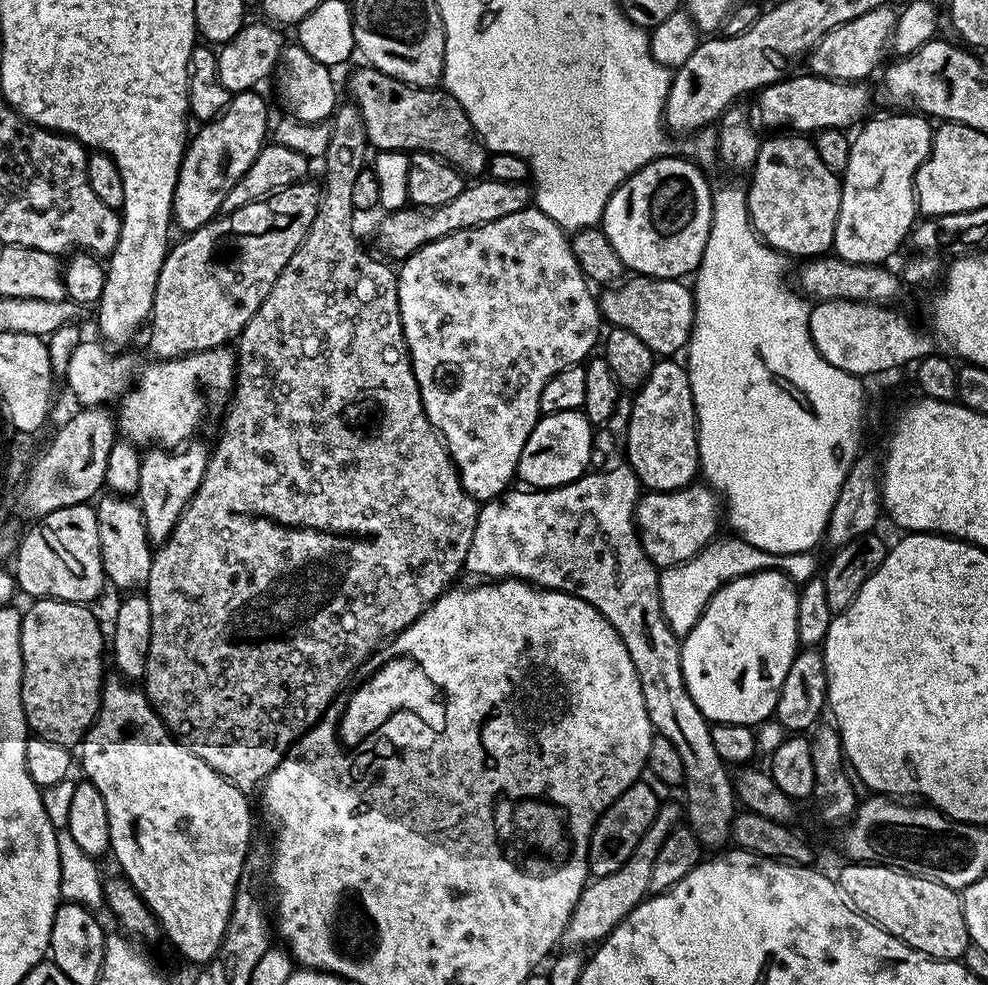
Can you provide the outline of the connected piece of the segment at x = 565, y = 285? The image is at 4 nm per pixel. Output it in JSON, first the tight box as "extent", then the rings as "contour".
{"extent":[396,206,602,502],"contour":[[[529,206],[518,210],[517,213],[498,218],[497,221],[458,230],[454,234],[446,234],[434,242],[424,244],[417,252],[404,257],[398,268],[396,289],[404,341],[412,359],[414,378],[422,394],[422,406],[426,410],[426,418],[430,418],[430,422],[436,427],[441,440],[448,448],[448,453],[452,455],[456,473],[460,475],[460,481],[465,490],[478,502],[501,496],[502,493],[509,491],[513,483],[511,480],[514,480],[516,476],[522,446],[526,446],[526,438],[530,438],[536,421],[542,415],[540,411],[542,386],[546,386],[546,382],[550,382],[550,378],[554,378],[554,374],[558,374],[562,369],[568,368],[571,364],[587,361],[593,355],[592,347],[595,344],[597,347],[602,336],[602,328],[600,332],[602,317],[597,293],[595,291],[592,293],[593,285],[579,268],[565,229],[557,226],[546,214],[542,214],[539,208]]]}

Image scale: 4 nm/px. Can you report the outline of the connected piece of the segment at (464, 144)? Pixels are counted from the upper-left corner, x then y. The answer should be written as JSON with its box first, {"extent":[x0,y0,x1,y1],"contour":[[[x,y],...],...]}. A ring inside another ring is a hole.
{"extent":[348,66,489,178],"contour":[[[371,66],[356,68],[348,80],[348,92],[351,103],[361,112],[362,122],[365,123],[365,132],[368,143],[373,149],[381,152],[429,152],[446,163],[452,165],[465,177],[476,178],[488,167],[489,153],[481,139],[477,136],[466,110],[457,102],[447,90],[435,88],[414,88],[398,78],[390,78],[390,74],[382,74]]]}

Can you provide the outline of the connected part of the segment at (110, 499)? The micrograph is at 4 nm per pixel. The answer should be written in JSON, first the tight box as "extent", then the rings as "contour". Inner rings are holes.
{"extent":[95,494,154,594],"contour":[[[104,494],[95,501],[98,518],[98,542],[102,554],[102,566],[109,585],[121,588],[128,594],[147,585],[150,578],[150,566],[154,555],[154,545],[148,539],[140,505],[135,499],[123,494]]]}

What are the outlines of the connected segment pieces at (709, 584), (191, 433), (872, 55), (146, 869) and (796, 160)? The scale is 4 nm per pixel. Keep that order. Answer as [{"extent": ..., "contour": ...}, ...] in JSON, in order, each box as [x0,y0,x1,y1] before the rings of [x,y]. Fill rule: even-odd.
[{"extent":[660,534,818,638],"contour":[[[735,534],[721,535],[712,540],[694,558],[681,564],[675,564],[660,572],[660,601],[666,622],[677,638],[688,635],[706,610],[712,595],[724,584],[740,576],[749,576],[755,572],[781,572],[793,584],[799,586],[813,579],[818,572],[815,555],[812,552],[795,552],[794,554],[770,554],[750,546],[741,536]]]},{"extent":[66,339,238,450],"contour":[[[81,339],[74,354],[70,354],[66,383],[77,405],[86,408],[111,405],[111,400],[125,391],[114,419],[119,435],[137,446],[172,450],[183,445],[197,435],[196,427],[208,412],[208,400],[212,404],[227,405],[236,387],[238,356],[233,349],[231,352],[231,347],[206,349],[172,359],[152,358],[149,364],[141,366],[136,376],[135,366],[126,357],[111,356],[109,349],[96,340]]]},{"extent":[807,6,897,82],"contour":[[[891,6],[875,8],[832,32],[827,32],[812,48],[807,57],[811,75],[825,76],[828,80],[846,80],[849,82],[864,82],[868,75],[881,67],[880,59],[890,48],[892,32],[896,28],[897,9]]]},{"extent":[78,679,253,966],"contour":[[[109,679],[105,683],[100,694],[100,710],[96,713],[96,720],[92,727],[84,733],[84,739],[78,745],[78,764],[84,767],[83,775],[94,786],[98,786],[98,791],[102,793],[102,802],[106,802],[106,818],[110,822],[110,842],[108,843],[111,855],[116,855],[116,860],[120,863],[123,879],[131,884],[133,890],[144,900],[145,906],[149,908],[152,915],[156,917],[162,932],[168,935],[168,940],[176,944],[176,948],[188,960],[193,960],[196,966],[203,966],[212,959],[213,954],[218,950],[222,938],[226,934],[226,926],[230,922],[230,910],[234,906],[236,888],[240,885],[240,875],[244,869],[244,859],[248,856],[248,850],[253,843],[252,837],[252,808],[248,805],[248,800],[243,791],[220,776],[202,758],[198,758],[186,746],[182,746],[168,732],[168,727],[155,710],[152,703],[139,687],[125,682],[123,679]]]},{"extent":[746,134,841,258],"contour":[[[804,134],[772,136],[763,141],[756,155],[756,163],[750,169],[752,181],[746,184],[748,217],[752,219],[752,230],[765,244],[784,253],[785,257],[815,258],[832,252],[834,226],[838,222],[841,177],[818,158],[815,143]]]}]

